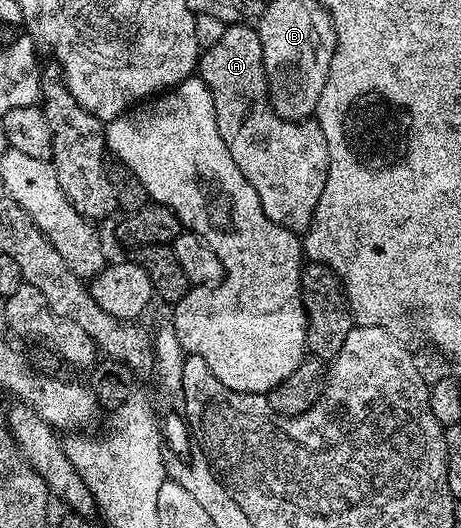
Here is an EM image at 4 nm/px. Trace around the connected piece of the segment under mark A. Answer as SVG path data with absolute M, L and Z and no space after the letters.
M245 22L230 24L226 27L225 33L219 42L210 48L204 49L199 56L199 78L204 84L209 85L209 93L213 99L215 106L215 118L219 126L219 134L223 138L226 150L231 154L231 158L235 158L235 166L239 166L239 170L243 174L243 178L247 178L247 182L255 190L255 194L259 194L261 205L263 206L263 214L267 214L267 218L271 218L271 222L275 222L279 226L283 226L287 230L303 234L309 229L309 224L313 220L313 211L319 202L319 198L323 194L323 190L327 186L327 166L329 165L329 155L327 154L327 138L323 138L323 130L317 125L316 119L310 118L303 121L284 120L279 118L279 114L275 114L275 110L269 104L269 83L265 81L265 67L263 67L263 46L259 42L259 34L256 27L250 26Z

